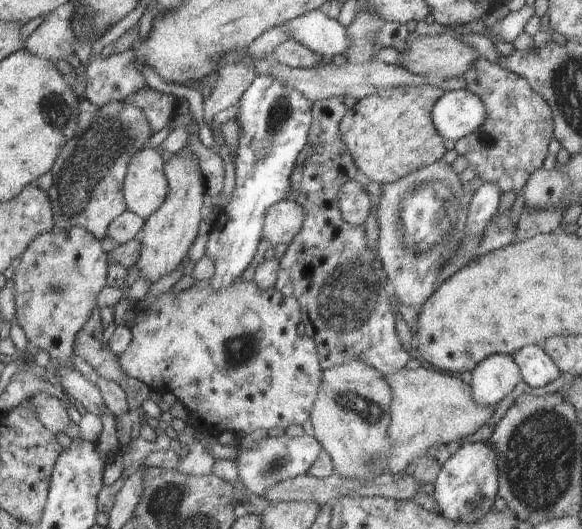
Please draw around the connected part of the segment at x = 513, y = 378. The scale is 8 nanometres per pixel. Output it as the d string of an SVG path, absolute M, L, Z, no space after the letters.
M503 353L484 358L472 370L471 376L473 400L483 406L496 406L507 394L511 394L522 380L513 357Z

